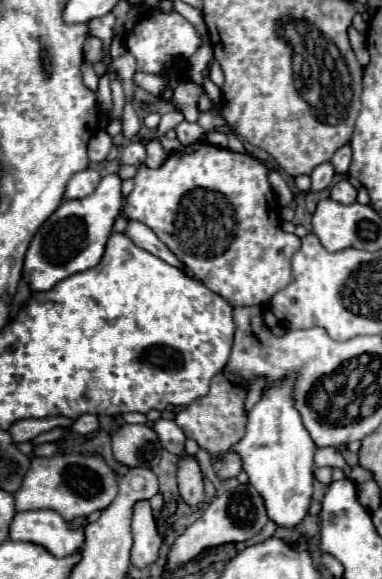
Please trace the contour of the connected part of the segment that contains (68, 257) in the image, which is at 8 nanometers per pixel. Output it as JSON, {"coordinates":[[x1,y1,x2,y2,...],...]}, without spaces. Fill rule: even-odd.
{"coordinates":[[118,174,104,176,88,198,62,202,60,208,44,222,44,226,40,226,28,246,22,272,22,278,28,282,32,292,48,292,56,282,76,272,94,268,100,262,106,240,112,234,114,220,122,210,120,184,122,180]]}

